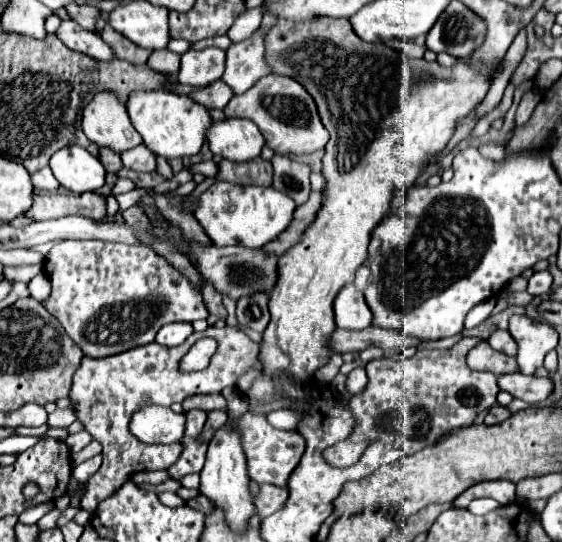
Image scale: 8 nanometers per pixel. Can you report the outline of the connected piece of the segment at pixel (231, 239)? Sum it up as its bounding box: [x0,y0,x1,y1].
[195,182,295,248]

